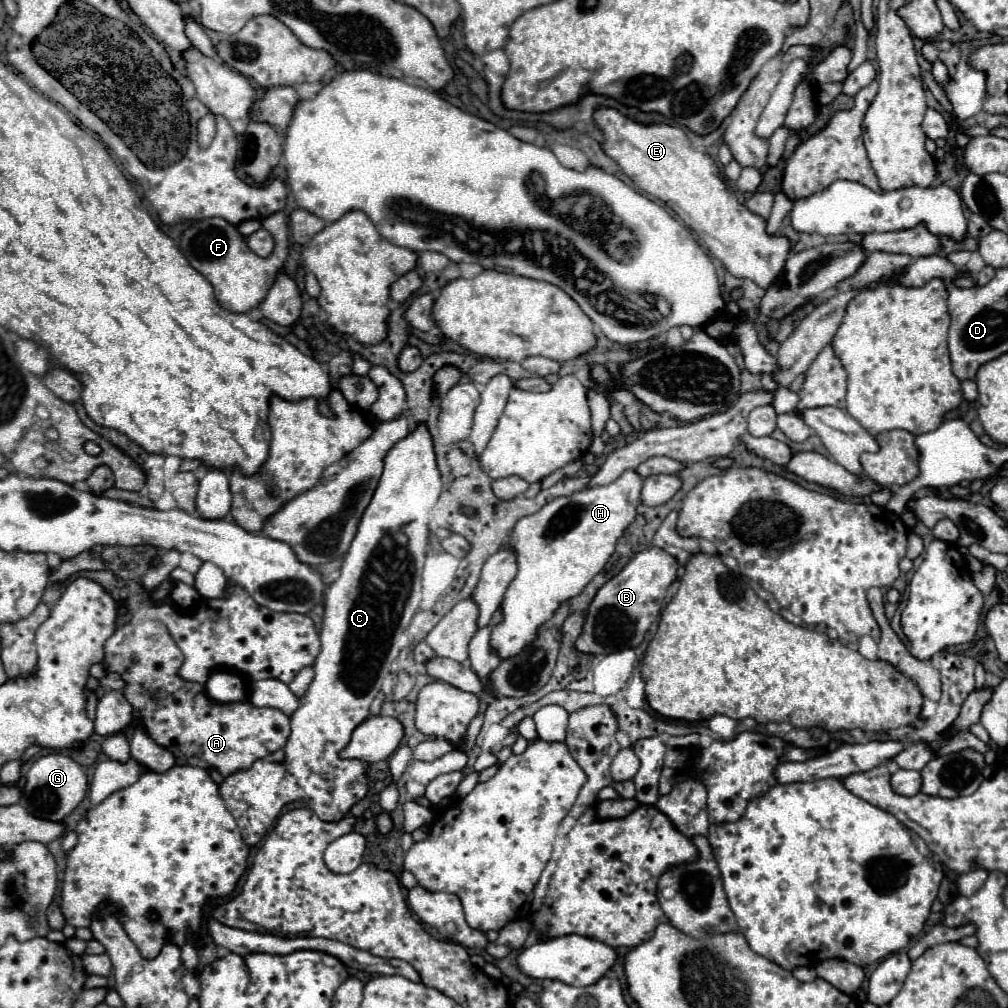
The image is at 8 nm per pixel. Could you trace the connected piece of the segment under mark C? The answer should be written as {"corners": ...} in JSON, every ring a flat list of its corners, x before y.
{"corners":[[418,426,412,434,400,440,386,456,384,474,380,484,374,492,370,506,366,508,360,524,358,534,352,540,348,554,344,556,340,578,332,582,326,590,324,600,324,618,322,618,322,650,314,662,314,680,308,686,306,694,300,700,300,708,292,714,292,734,286,742,286,758,284,762,268,762,256,760,250,770,238,770,224,778,220,784,220,798,224,806,238,822,242,830,244,842,248,846,256,846,266,830,274,824,284,804,292,800,304,800,322,820,336,822,350,812,350,808,362,800,368,792,368,778,366,766,360,760,342,760,338,752,346,748,350,742,350,734,354,728,368,718,370,702,382,688,382,678,390,672,390,664,398,656,398,646,394,640,398,638,398,630,406,630,412,614,416,612,422,600,422,566,426,558,426,540,428,540,428,526,432,520,432,508,440,498,442,478,436,466,432,436,428,434,426,426]]}

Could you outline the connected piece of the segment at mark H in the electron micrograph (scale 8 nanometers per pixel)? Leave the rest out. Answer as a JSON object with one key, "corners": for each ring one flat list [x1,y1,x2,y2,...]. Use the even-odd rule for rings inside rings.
{"corners":[[628,470,612,484,556,498,514,526,508,546,518,554,518,574,508,586,500,606,504,620,492,630,490,638,500,658,520,654,526,644,536,638,538,626,542,626,564,600,578,596,604,568,614,554,618,538,636,516,640,490,642,476,636,470]]}

